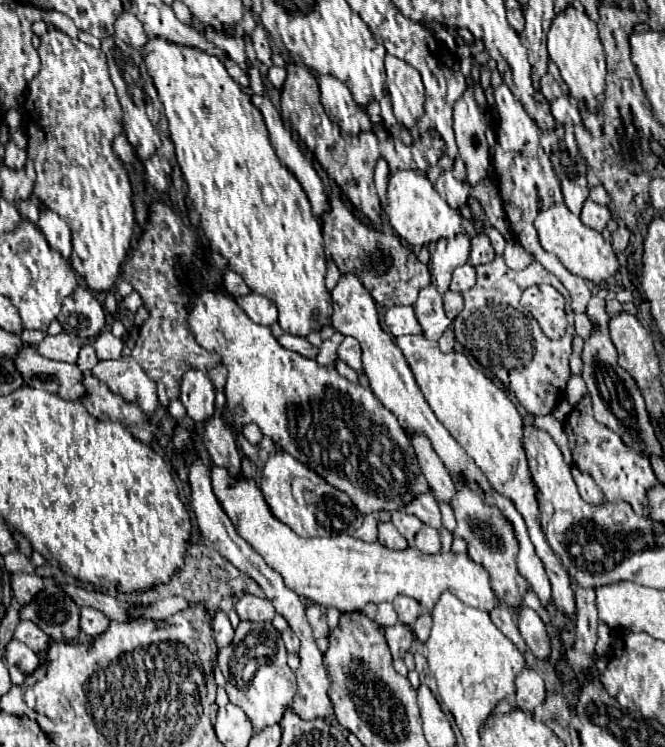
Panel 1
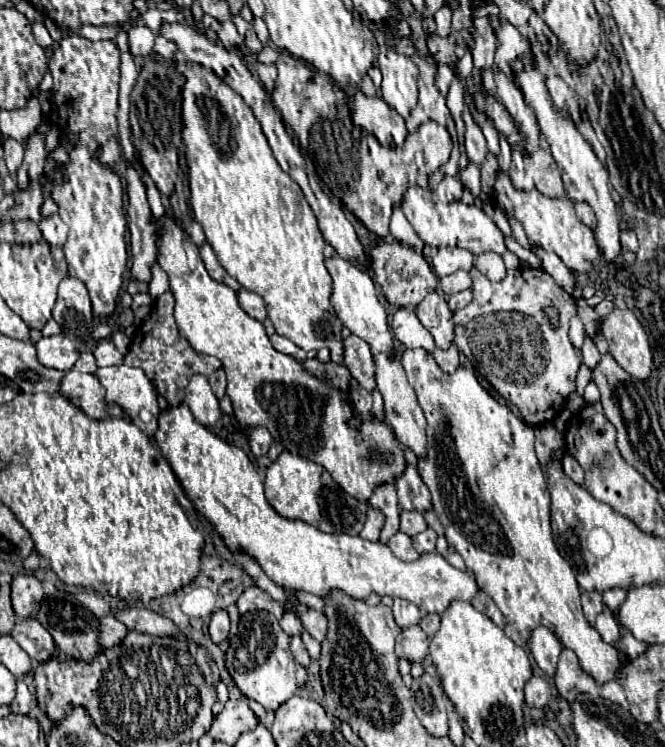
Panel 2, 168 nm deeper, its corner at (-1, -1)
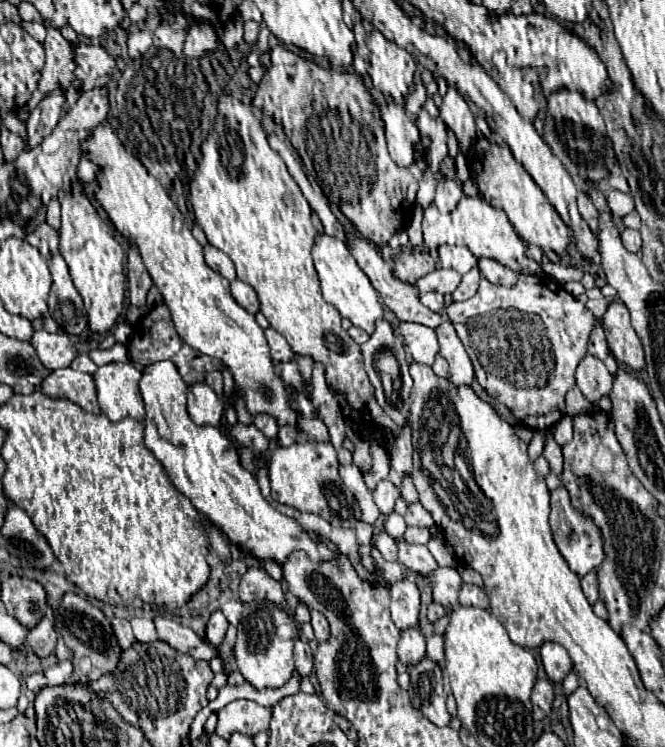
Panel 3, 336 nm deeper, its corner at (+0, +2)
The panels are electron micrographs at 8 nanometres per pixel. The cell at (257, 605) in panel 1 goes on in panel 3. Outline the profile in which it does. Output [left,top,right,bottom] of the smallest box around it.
[240,567,286,609]

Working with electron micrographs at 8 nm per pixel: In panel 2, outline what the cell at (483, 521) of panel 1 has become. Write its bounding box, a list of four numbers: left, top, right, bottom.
[401,348,623,686]

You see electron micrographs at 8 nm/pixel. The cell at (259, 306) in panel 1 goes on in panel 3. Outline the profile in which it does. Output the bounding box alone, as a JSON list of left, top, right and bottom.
[232,279,260,315]

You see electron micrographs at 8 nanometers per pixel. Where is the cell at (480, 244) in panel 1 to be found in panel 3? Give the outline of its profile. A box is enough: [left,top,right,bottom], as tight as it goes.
[478,257,518,285]

